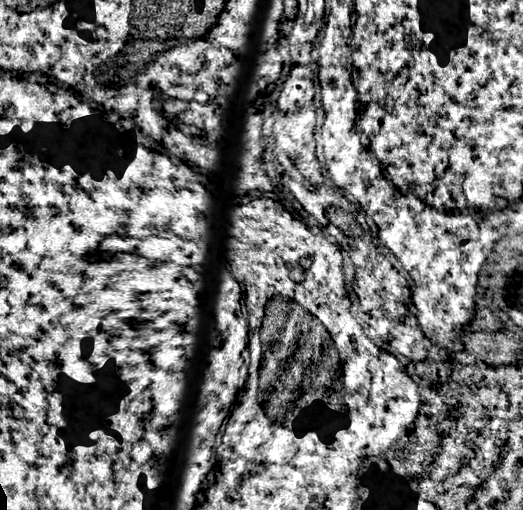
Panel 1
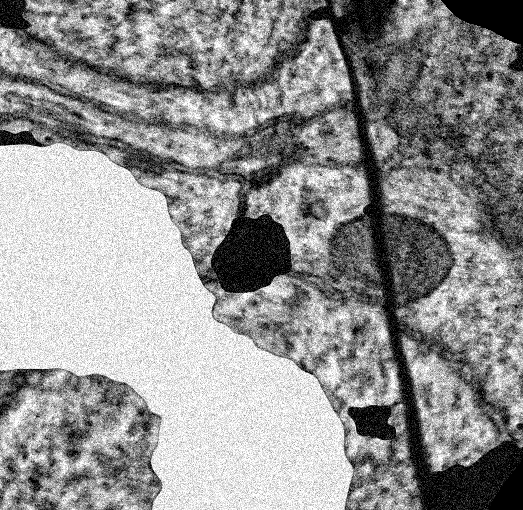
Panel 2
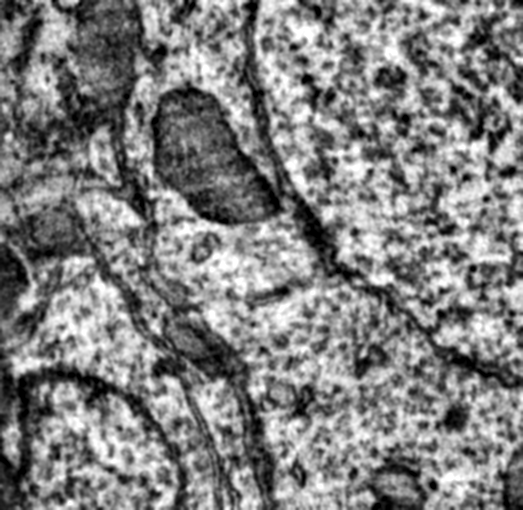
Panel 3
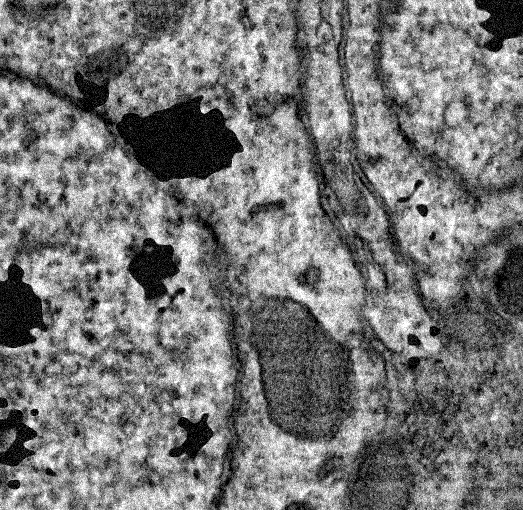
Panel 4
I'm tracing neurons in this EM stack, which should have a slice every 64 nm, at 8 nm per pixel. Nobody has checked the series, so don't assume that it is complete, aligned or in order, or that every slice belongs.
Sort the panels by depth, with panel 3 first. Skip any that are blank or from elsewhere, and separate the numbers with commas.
3, 4, 2, 1

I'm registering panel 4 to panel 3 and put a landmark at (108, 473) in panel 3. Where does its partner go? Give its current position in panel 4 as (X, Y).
(451, 76)

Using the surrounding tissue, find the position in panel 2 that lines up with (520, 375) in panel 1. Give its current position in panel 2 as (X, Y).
(436, 55)

